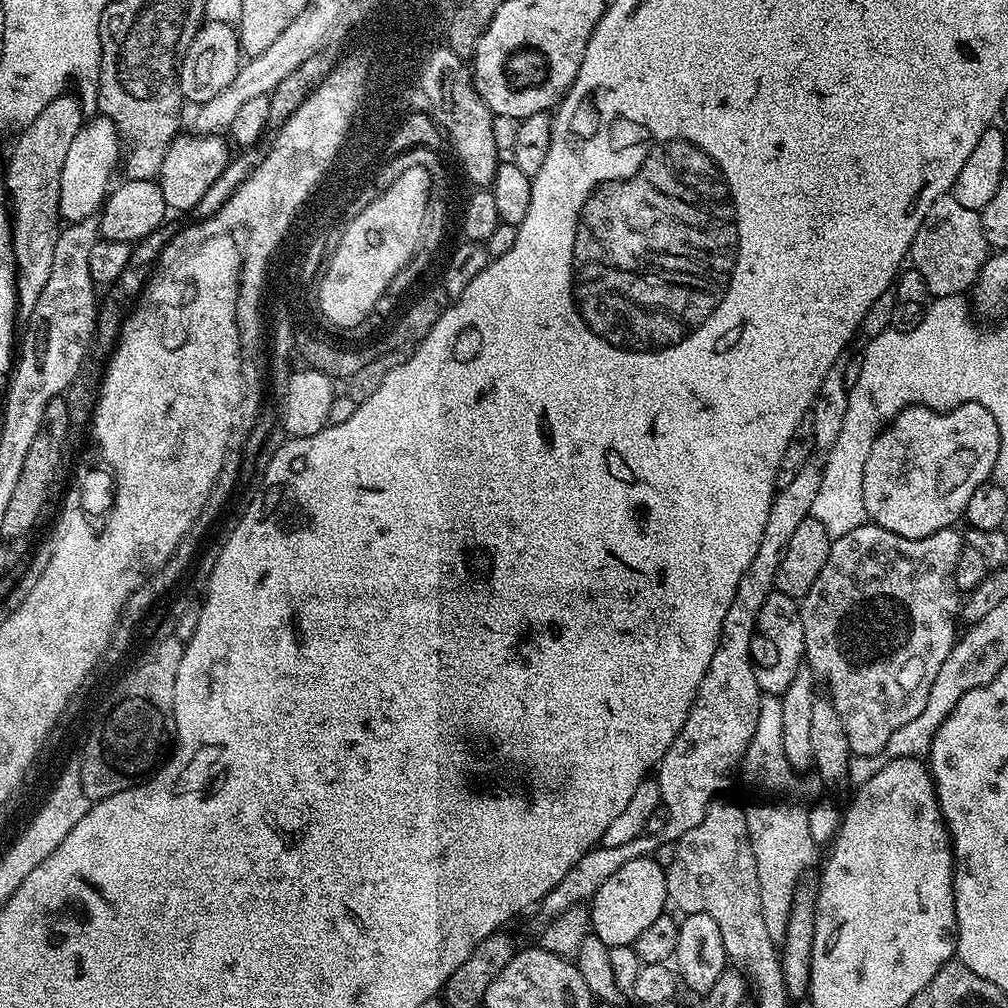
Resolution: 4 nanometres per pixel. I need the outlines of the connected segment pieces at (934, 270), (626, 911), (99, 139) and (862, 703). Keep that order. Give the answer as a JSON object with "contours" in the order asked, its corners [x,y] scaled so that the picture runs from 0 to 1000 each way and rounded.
{"contours":[[[[944,193],[936,194],[919,208],[911,232],[907,232],[903,262],[919,276],[921,293],[925,296],[959,291],[968,281],[974,264],[982,253],[982,243],[974,228],[971,210],[958,208]]],[[[646,848],[634,849],[609,863],[597,879],[588,887],[585,897],[586,924],[603,940],[625,938],[649,915],[649,911],[660,908],[659,897],[664,896],[663,870],[658,856],[647,853]]],[[[100,115],[88,118],[73,135],[59,181],[59,208],[63,219],[75,221],[94,213],[102,205],[111,180],[109,177],[121,155],[121,140],[115,123]]],[[[858,518],[851,526],[843,526],[843,530],[835,530],[826,535],[823,542],[823,554],[819,554],[819,562],[815,562],[815,569],[804,581],[804,585],[793,596],[796,613],[796,629],[798,630],[798,650],[801,662],[807,672],[821,678],[819,689],[827,696],[827,704],[835,712],[835,720],[839,720],[839,732],[843,732],[843,744],[846,750],[873,750],[879,736],[883,734],[887,724],[895,724],[899,716],[911,712],[919,701],[919,692],[923,692],[923,681],[927,681],[927,673],[931,673],[931,665],[935,665],[935,657],[942,649],[942,645],[950,634],[948,619],[954,598],[954,588],[946,577],[946,562],[950,562],[950,550],[958,543],[957,537],[948,529],[947,523],[936,524],[919,534],[895,534],[875,522]]]]}

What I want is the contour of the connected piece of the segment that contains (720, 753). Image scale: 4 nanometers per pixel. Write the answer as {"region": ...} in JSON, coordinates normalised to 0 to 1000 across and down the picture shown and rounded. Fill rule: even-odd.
{"region":[[[813,455],[802,456],[800,462],[792,466],[788,478],[774,484],[766,494],[764,514],[760,514],[760,526],[756,526],[756,538],[752,538],[752,550],[748,550],[744,565],[736,569],[728,597],[724,597],[724,605],[720,605],[720,613],[716,613],[716,629],[708,645],[708,653],[704,653],[704,665],[700,665],[692,681],[692,688],[685,700],[685,708],[655,753],[649,770],[655,781],[655,797],[663,803],[661,819],[653,827],[654,832],[673,834],[681,823],[688,823],[688,819],[696,815],[700,800],[717,787],[714,785],[721,780],[722,773],[729,766],[731,769],[744,740],[744,732],[748,732],[756,689],[746,660],[748,625],[756,597],[760,597],[770,582],[770,570],[780,538],[784,538],[791,522],[806,510],[808,490],[813,481],[814,463]]]}

